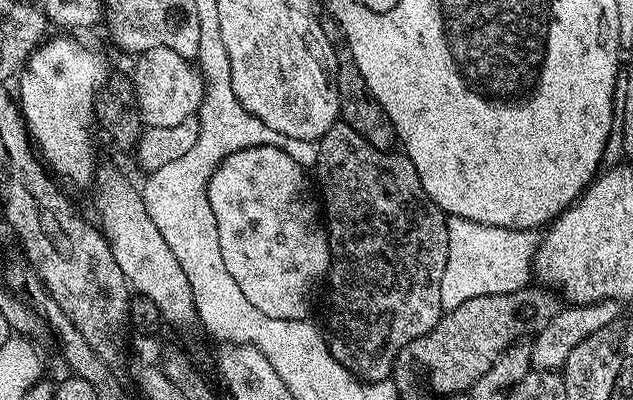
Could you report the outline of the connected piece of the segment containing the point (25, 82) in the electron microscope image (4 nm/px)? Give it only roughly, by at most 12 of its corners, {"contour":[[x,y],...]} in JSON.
{"contour":[[45,39],[18,76],[44,164],[91,185],[102,53]]}

